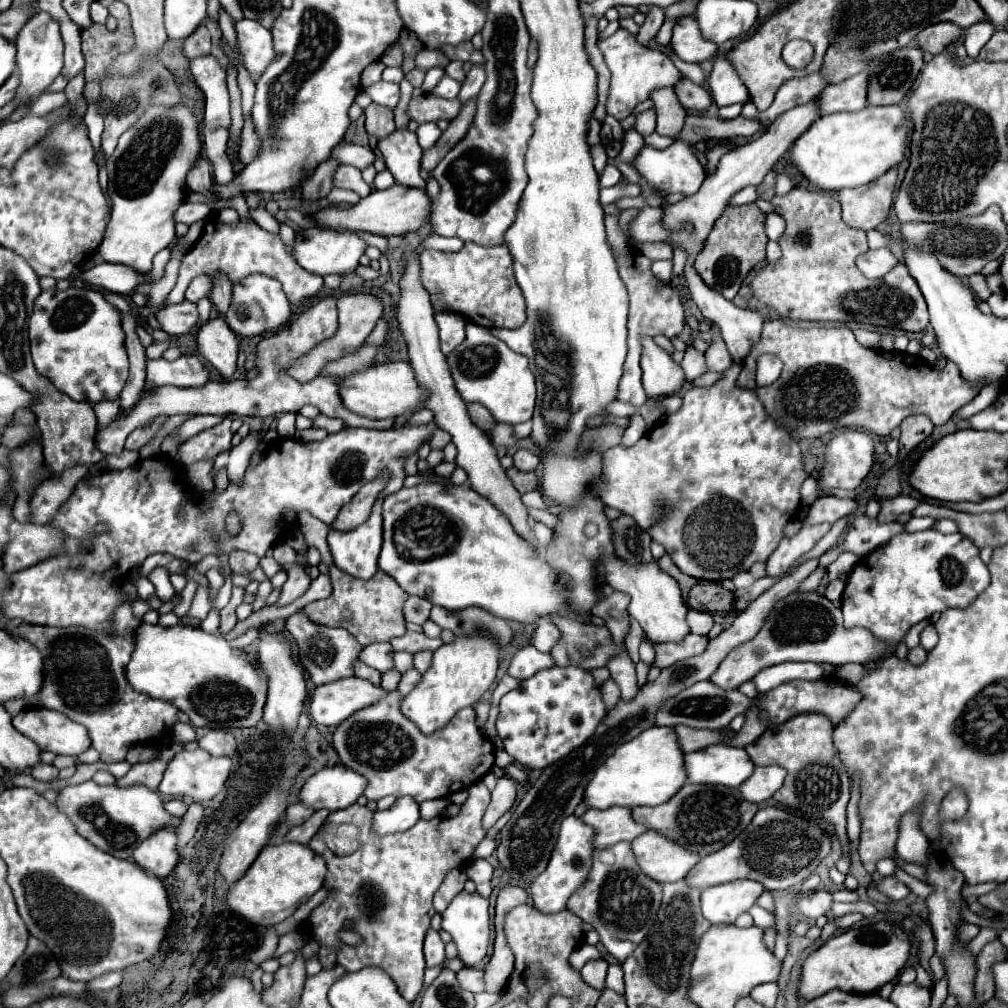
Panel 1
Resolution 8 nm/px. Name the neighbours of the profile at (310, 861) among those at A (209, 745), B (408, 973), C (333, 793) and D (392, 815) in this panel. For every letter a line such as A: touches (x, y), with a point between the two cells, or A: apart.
A: apart
B: touches (323, 859)
C: apart
D: apart

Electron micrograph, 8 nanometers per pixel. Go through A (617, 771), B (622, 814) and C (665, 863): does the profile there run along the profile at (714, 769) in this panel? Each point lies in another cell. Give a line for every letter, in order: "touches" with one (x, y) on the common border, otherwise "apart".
A: touches (684, 767)
B: apart
C: apart

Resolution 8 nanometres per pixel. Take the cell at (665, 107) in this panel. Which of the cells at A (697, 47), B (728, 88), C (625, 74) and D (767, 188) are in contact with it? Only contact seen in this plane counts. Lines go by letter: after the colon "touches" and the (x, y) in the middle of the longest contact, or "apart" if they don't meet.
A: apart
B: apart
C: touches (659, 87)
D: apart

